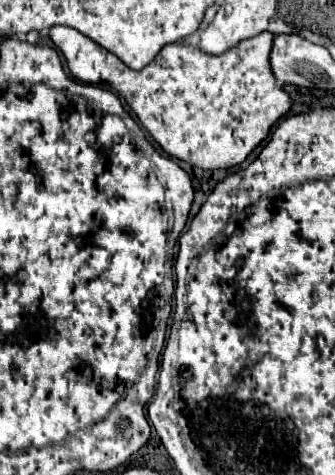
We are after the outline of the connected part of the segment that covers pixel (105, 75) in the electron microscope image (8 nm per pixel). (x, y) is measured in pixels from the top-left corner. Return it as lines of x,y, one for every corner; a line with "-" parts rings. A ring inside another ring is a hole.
53,26
49,30
49,38
53,40
55,48
61,50
67,68
77,80
85,84
109,82
109,86
125,98
125,102
141,120
141,126
163,148
163,152
201,170
227,170
241,164
267,138
271,126
291,110
291,96
275,82
271,72
269,54
275,38
271,32
261,32
253,38
241,40
237,46
217,56
205,54
195,46
175,42
165,46
143,70
127,68
117,56
101,50
101,46
91,42
91,38
85,38
81,32
69,30
67,26

